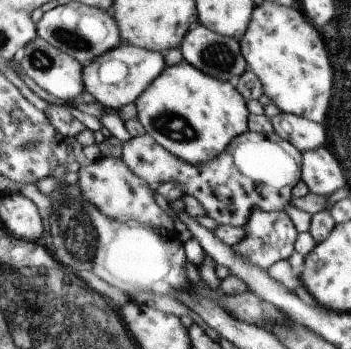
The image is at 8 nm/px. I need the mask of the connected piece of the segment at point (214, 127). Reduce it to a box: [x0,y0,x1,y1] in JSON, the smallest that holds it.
[135,60,251,165]

